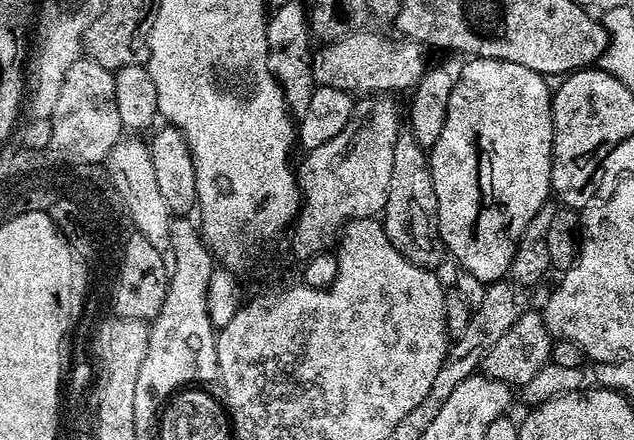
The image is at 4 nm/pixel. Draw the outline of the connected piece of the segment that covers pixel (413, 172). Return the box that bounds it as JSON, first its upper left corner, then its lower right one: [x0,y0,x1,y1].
[380,134,444,269]

